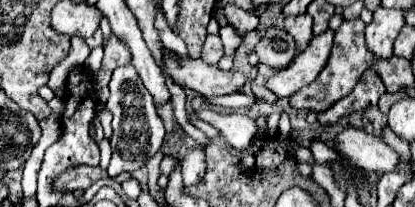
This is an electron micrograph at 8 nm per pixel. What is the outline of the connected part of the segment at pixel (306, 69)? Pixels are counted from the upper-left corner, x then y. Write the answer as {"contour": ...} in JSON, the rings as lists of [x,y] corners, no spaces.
{"contour":[[[331,30],[315,36],[311,40],[309,48],[305,52],[301,52],[291,62],[289,68],[277,72],[275,76],[271,76],[265,82],[265,88],[271,90],[277,98],[289,98],[291,94],[295,94],[297,90],[301,90],[303,86],[311,84],[317,78],[317,74],[327,64],[327,56],[331,54],[331,46],[333,46],[333,32]]]}

